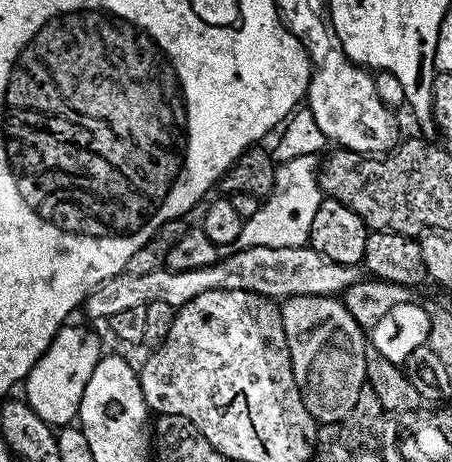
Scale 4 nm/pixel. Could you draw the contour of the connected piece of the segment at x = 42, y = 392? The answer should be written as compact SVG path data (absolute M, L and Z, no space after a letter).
M74 323L64 324L23 382L25 402L53 427L69 426L79 416L82 393L103 355L104 349L96 334Z

